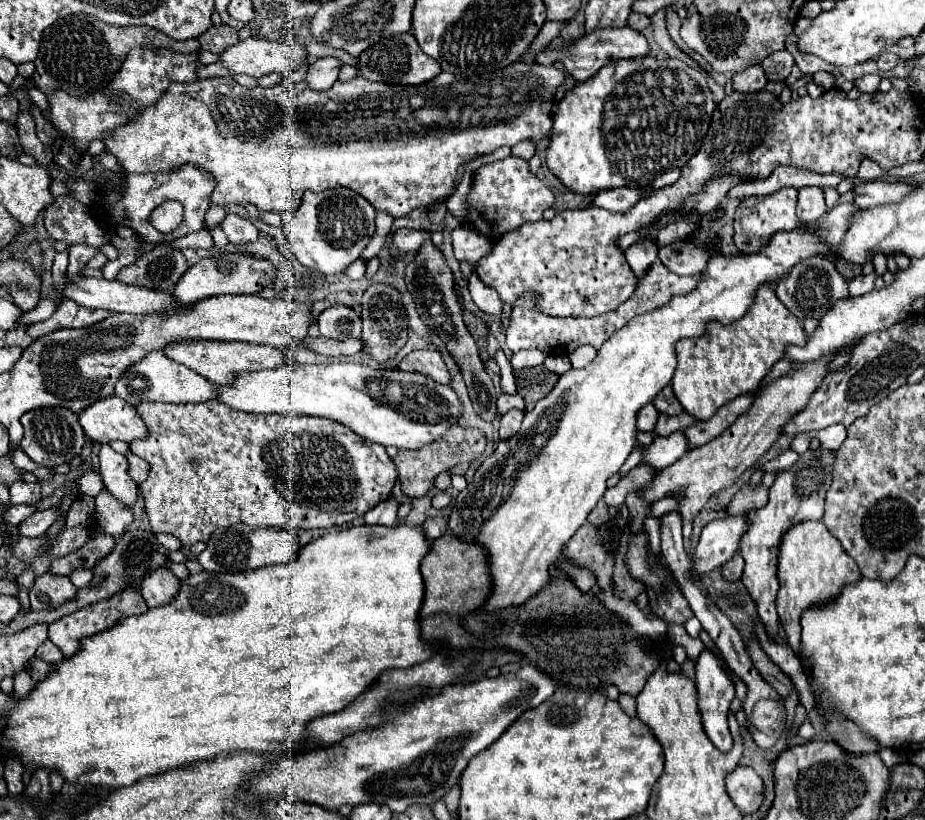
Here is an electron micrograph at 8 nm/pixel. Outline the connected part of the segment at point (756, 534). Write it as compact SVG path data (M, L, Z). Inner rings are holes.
M808 449L804 455L798 457L798 461L784 471L776 473L776 479L770 487L768 503L762 509L746 511L746 523L748 529L740 539L740 549L746 561L742 583L746 585L748 593L754 597L758 605L758 615L768 631L770 637L776 637L778 629L778 615L776 615L776 593L778 593L778 579L776 579L776 563L778 563L778 545L780 537L790 529L794 523L806 521L806 519L822 519L824 515L824 499L832 485L832 467L834 467L836 451L824 451L824 449Z

